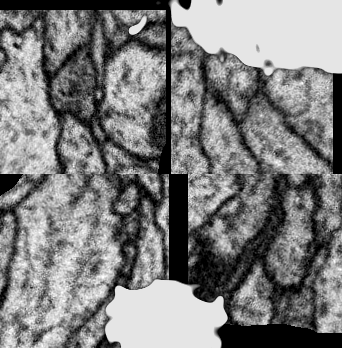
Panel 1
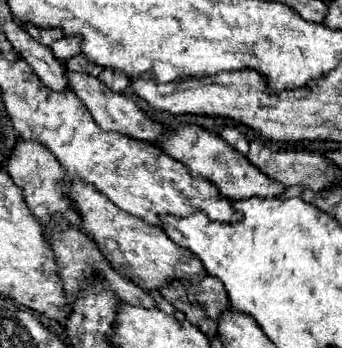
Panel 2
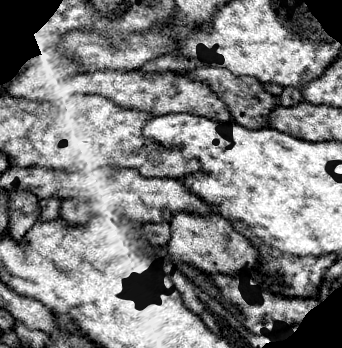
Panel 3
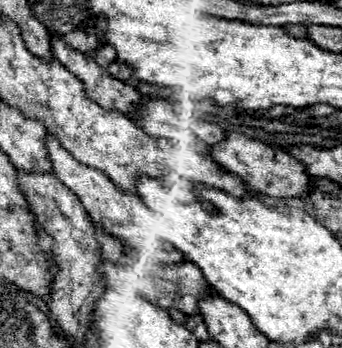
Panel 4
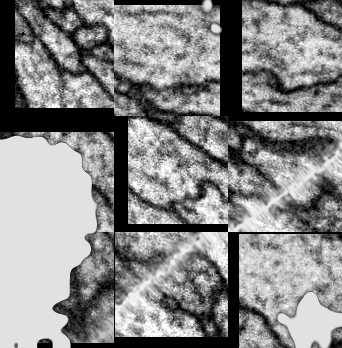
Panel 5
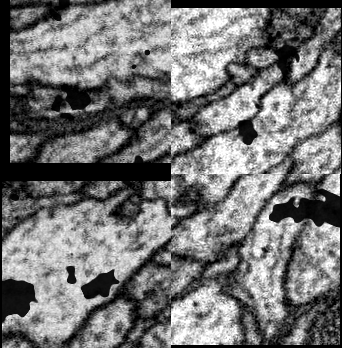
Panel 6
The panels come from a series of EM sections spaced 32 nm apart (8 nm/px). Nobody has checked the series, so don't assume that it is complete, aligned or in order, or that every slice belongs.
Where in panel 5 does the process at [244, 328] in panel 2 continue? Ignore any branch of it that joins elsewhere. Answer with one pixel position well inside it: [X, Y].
[248, 338]

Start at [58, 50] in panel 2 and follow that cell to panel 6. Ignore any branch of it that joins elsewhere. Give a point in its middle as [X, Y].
[262, 58]

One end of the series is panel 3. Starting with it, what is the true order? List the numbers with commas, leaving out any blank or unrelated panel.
3, 4, 6, 1, 5, 2

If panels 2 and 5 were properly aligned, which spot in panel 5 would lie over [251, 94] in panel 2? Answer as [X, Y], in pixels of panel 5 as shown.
[264, 91]

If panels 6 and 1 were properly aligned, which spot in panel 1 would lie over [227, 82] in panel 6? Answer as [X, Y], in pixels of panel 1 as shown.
[125, 247]

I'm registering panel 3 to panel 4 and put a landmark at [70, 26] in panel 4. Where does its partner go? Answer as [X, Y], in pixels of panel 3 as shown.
[4, 200]

